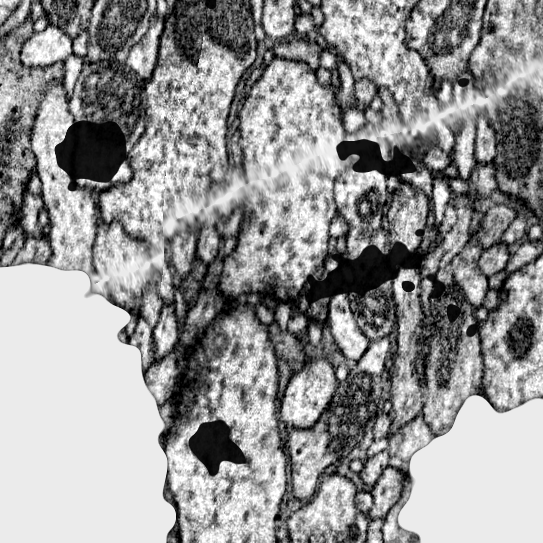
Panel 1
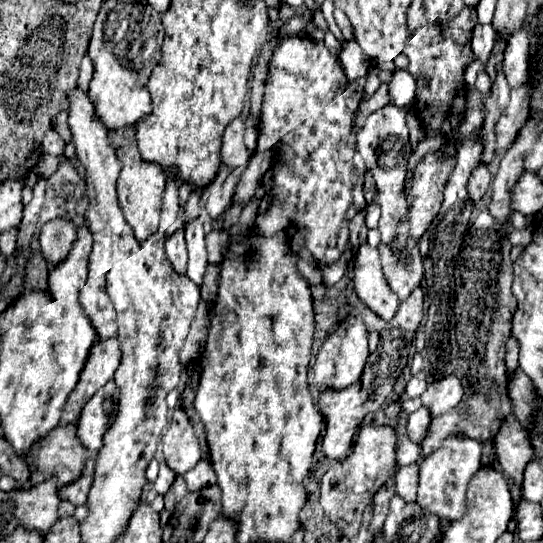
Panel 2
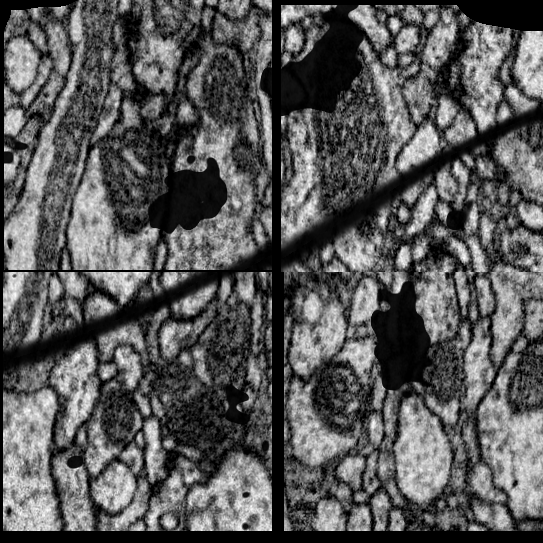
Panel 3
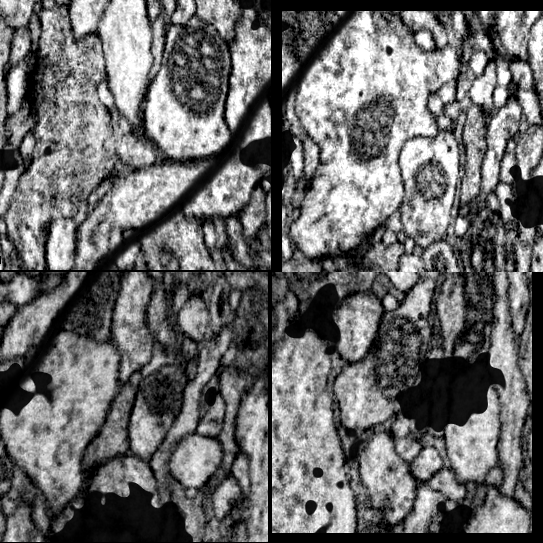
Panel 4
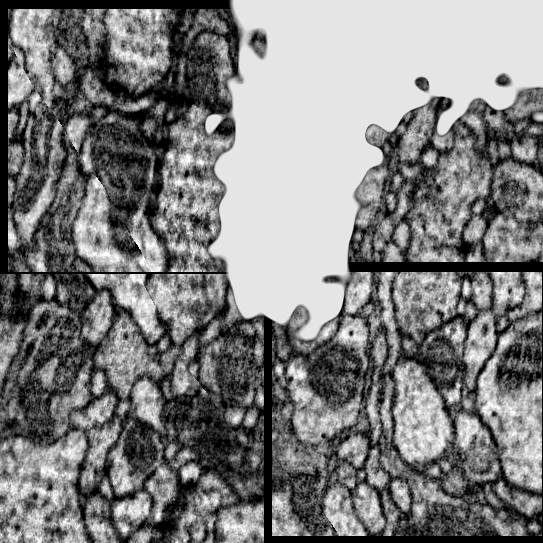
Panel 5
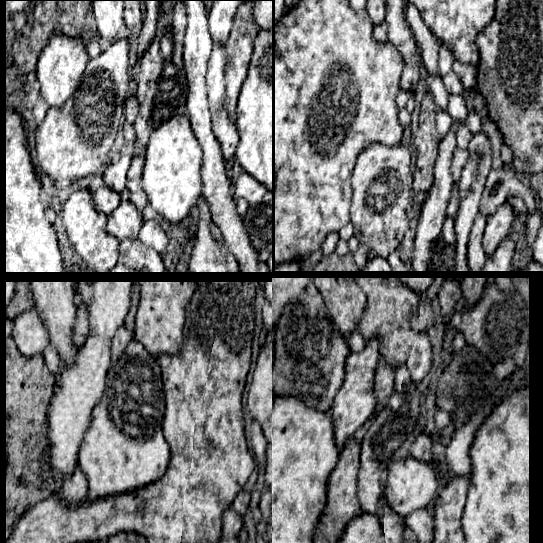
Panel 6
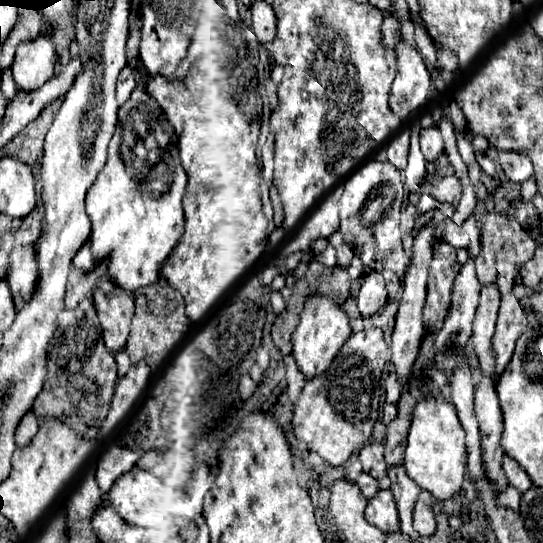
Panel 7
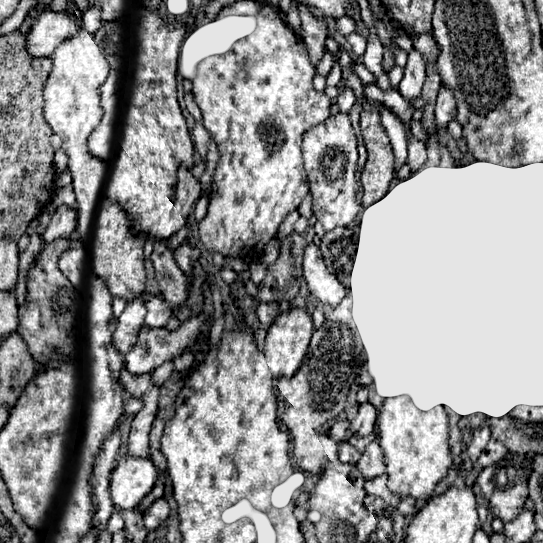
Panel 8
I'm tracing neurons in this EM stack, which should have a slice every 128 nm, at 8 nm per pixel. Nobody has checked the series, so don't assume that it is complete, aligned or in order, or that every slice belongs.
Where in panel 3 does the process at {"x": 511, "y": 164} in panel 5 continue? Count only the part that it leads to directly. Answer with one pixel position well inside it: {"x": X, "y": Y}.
{"x": 529, "y": 250}

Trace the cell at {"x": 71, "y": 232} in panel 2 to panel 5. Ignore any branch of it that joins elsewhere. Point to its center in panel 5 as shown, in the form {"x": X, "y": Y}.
{"x": 98, "y": 318}

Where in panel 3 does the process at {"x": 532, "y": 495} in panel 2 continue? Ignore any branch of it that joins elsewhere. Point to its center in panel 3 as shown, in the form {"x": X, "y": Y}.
{"x": 481, "y": 480}

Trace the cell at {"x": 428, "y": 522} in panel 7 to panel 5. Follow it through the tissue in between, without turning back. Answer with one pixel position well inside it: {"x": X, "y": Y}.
{"x": 399, "y": 488}

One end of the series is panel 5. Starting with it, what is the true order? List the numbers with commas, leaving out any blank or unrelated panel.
5, 3, 7, 6, 4, 8, 1, 2

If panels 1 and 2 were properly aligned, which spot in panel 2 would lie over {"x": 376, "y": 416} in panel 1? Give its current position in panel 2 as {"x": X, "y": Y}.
{"x": 408, "y": 369}

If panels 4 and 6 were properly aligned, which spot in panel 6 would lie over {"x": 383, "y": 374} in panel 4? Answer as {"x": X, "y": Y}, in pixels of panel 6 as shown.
{"x": 88, "y": 126}

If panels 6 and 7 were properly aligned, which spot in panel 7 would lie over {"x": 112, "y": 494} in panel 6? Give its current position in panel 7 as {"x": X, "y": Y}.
{"x": 131, "y": 228}

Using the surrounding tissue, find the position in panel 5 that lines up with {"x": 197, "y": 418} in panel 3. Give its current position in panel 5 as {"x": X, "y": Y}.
{"x": 217, "y": 436}

